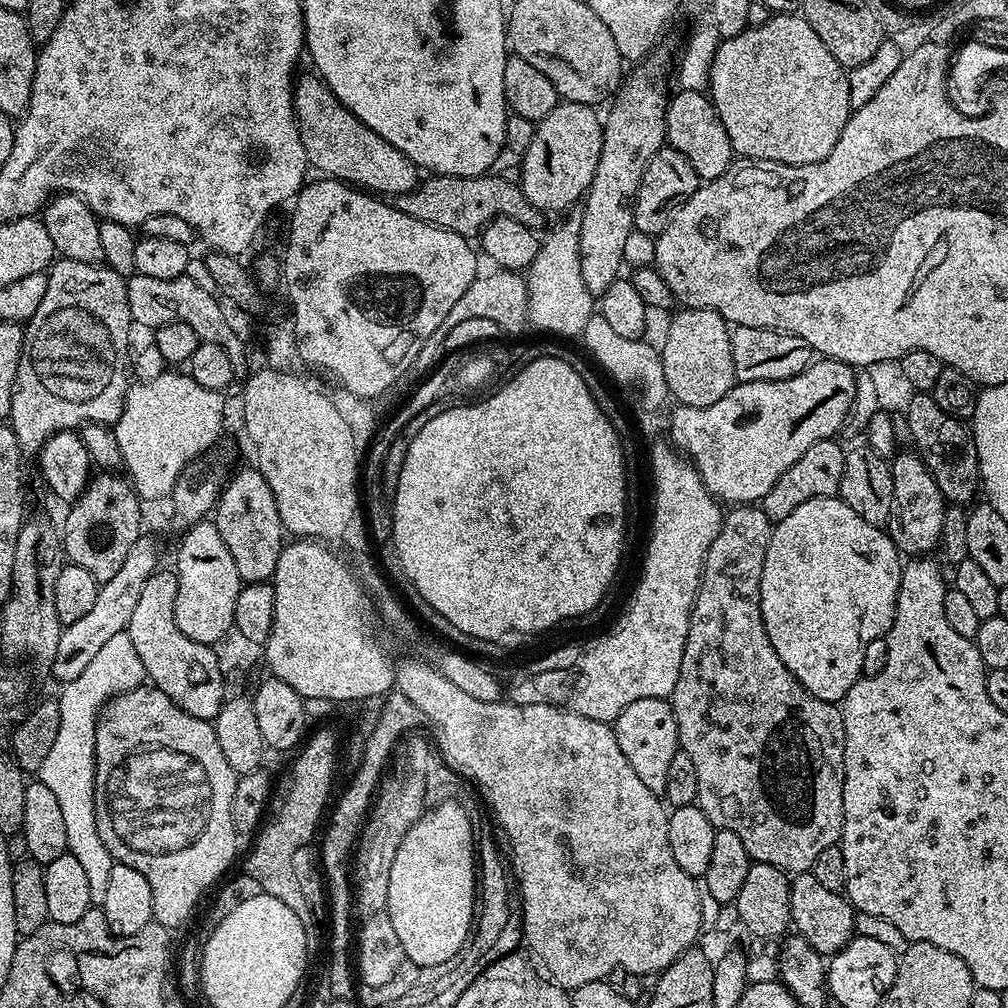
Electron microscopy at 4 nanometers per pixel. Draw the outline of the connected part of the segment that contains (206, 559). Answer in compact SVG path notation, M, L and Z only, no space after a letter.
M211 519L197 520L185 532L174 565L178 582L174 618L186 638L216 646L234 628L234 606L242 587L238 566L234 566L234 558L230 558L230 550L226 550L226 542L222 542L222 534L218 534L218 526Z

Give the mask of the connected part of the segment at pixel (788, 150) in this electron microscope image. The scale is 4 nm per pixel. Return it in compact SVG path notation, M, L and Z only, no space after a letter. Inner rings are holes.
M772 14L769 15L766 22L753 24L738 33L737 36L721 39L710 66L706 92L713 106L716 107L718 118L722 118L722 126L726 126L726 134L730 134L732 150L737 157L749 160L769 160L779 164L809 164L826 158L826 154L830 154L830 150L834 150L834 142L838 142L849 116L854 111L850 106L847 71L834 58L834 54L830 54L830 50L826 50L822 38L818 38L818 34L814 34L814 26L810 26L810 22L806 22L806 18L802 14Z

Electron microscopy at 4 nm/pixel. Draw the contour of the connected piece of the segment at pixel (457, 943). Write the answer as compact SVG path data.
M442 803L425 812L402 838L390 869L387 911L409 964L435 966L466 942L472 925L468 855L474 851L474 825L460 804Z

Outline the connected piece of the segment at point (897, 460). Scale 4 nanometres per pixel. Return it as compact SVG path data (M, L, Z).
M900 450L891 457L890 467L894 478L894 498L890 502L890 518L886 525L888 536L894 546L908 558L919 558L937 551L946 501L938 482L915 451Z

